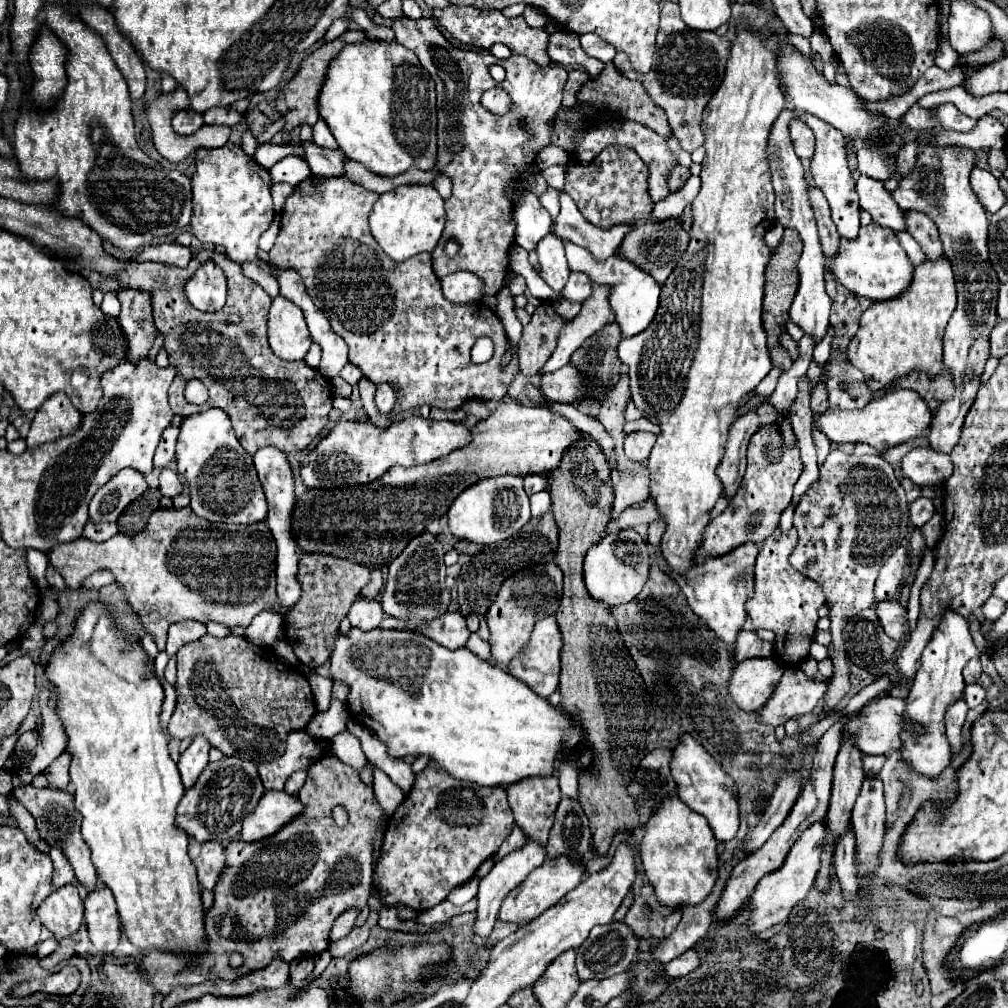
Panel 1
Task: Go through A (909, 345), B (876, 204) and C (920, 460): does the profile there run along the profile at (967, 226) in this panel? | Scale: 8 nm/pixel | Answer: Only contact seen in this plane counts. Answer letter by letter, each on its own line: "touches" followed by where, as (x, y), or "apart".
A: touches (953, 310)
B: touches (897, 202)
C: touches (939, 451)

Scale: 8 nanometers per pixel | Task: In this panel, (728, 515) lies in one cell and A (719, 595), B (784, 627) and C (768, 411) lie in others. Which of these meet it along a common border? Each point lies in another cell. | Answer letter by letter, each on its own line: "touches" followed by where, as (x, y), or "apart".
A: touches (727, 552)
B: touches (769, 534)
C: touches (766, 425)

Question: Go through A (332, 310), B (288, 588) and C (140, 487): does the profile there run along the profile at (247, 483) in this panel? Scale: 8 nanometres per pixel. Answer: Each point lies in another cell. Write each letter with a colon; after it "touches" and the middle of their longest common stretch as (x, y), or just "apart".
A: apart
B: touches (262, 487)
C: apart

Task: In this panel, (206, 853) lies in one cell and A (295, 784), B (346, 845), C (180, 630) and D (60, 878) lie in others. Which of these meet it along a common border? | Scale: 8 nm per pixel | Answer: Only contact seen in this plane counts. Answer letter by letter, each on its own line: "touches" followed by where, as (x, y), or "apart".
A: apart
B: touches (223, 869)
C: apart
D: apart

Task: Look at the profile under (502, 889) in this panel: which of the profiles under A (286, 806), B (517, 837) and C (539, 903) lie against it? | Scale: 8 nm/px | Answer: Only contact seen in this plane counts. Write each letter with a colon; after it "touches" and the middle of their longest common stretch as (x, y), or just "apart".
A: apart
B: touches (512, 852)
C: touches (517, 884)

